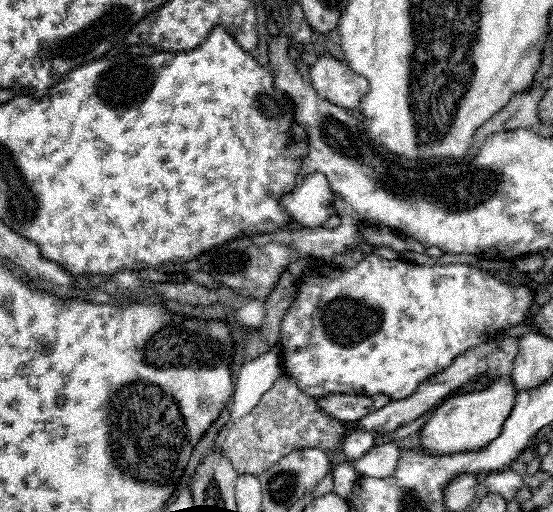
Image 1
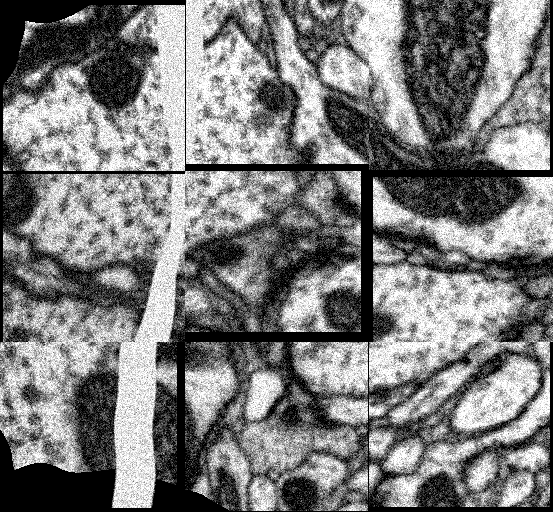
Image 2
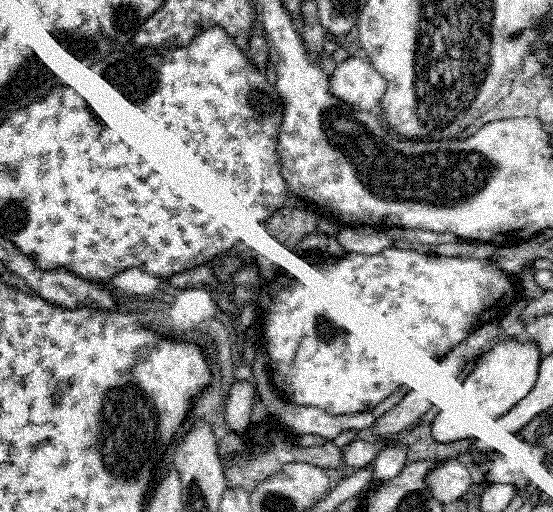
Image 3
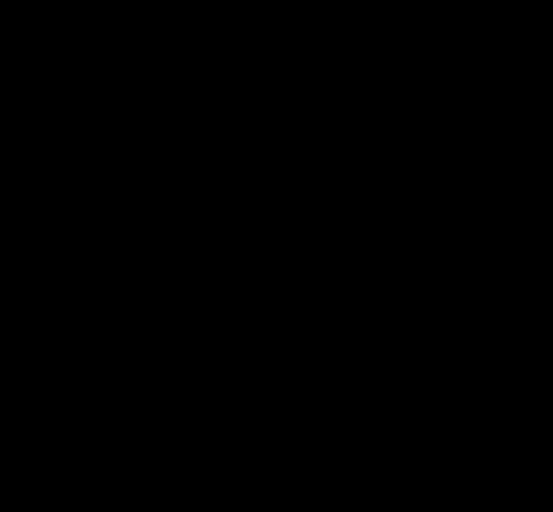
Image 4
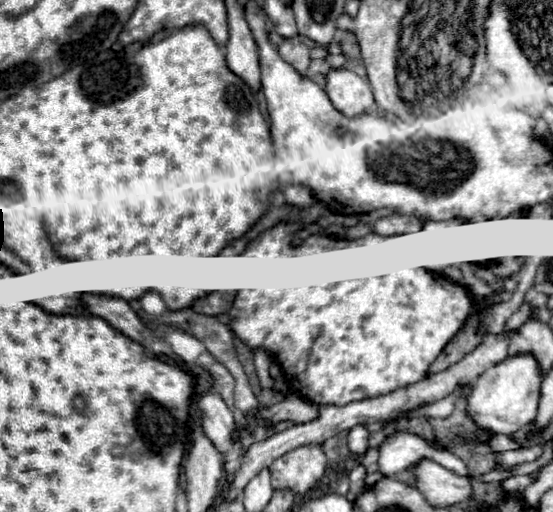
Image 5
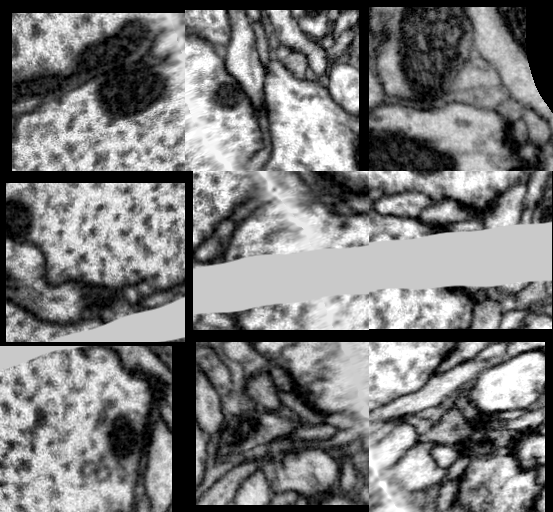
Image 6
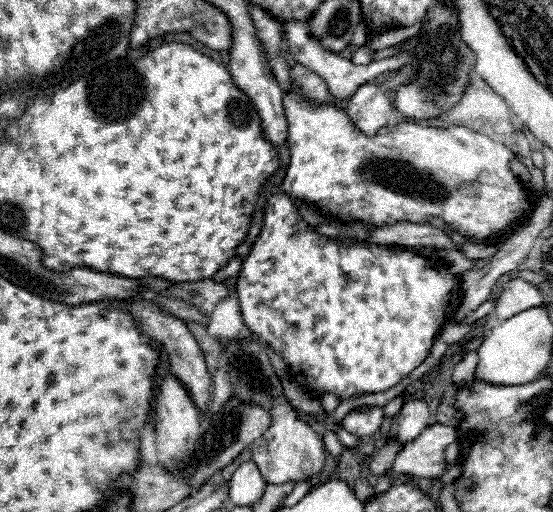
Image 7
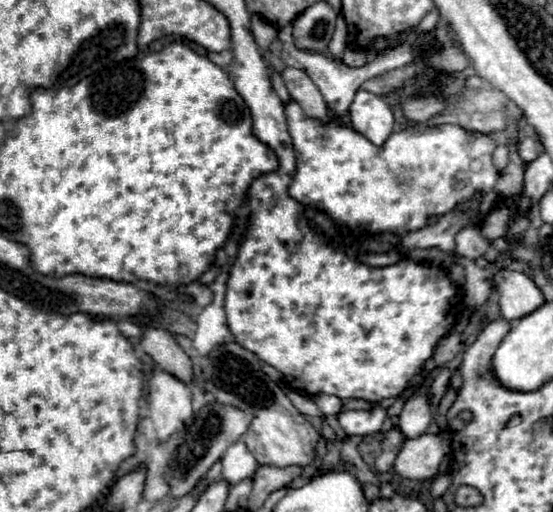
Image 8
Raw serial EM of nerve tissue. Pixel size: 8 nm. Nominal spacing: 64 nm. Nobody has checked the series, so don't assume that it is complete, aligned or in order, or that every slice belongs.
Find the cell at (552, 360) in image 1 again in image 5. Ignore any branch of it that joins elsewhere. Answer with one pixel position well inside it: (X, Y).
(535, 337)

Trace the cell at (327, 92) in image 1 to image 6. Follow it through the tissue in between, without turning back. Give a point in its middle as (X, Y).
(348, 88)

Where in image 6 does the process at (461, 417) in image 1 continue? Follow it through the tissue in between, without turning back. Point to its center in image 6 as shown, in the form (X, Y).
(514, 384)

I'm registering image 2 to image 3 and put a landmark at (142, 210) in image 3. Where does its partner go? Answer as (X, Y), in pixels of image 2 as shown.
(148, 197)

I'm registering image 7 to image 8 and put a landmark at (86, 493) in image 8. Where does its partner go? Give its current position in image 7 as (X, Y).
(77, 493)

